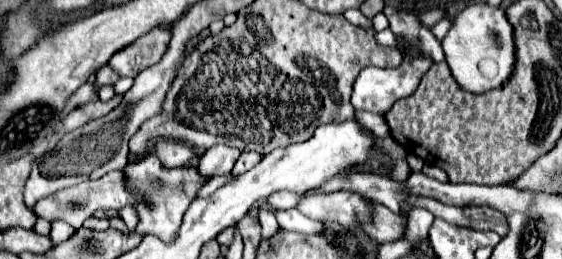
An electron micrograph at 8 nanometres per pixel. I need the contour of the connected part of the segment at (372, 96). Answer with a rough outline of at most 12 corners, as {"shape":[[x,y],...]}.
{"shape":[[402,51],[394,69],[364,67],[352,105],[386,115],[416,91],[432,59]]}

